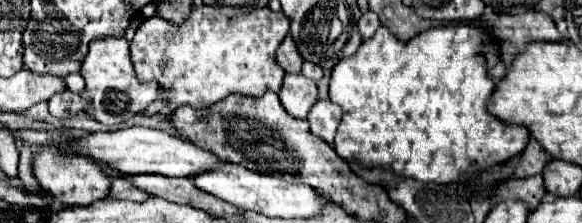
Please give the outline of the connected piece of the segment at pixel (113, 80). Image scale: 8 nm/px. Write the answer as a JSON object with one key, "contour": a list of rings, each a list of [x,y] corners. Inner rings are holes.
{"contour":[[[124,37],[96,39],[94,43],[90,43],[90,49],[82,63],[80,73],[86,79],[86,89],[82,91],[82,97],[92,101],[90,107],[86,109],[86,113],[90,117],[94,117],[96,121],[110,125],[110,127],[130,119],[132,115],[136,115],[140,111],[146,111],[146,107],[152,101],[156,101],[156,97],[158,97],[158,89],[160,89],[158,83],[138,81],[138,77],[132,69],[130,43]]]}

